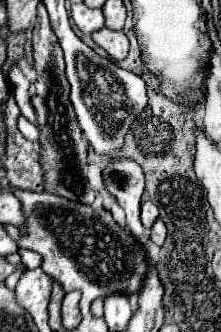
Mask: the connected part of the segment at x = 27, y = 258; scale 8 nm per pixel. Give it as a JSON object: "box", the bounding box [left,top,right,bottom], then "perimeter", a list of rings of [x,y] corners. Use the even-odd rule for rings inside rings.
{"box":[19,250,41,268],"perimeter":[[[19,250],[19,254],[21,254],[21,262],[23,262],[27,268],[37,268],[37,266],[41,266],[41,256],[39,256],[37,252],[33,252],[33,250]]]}

